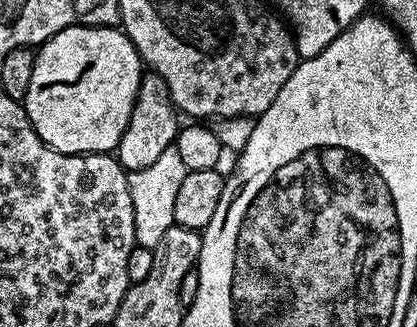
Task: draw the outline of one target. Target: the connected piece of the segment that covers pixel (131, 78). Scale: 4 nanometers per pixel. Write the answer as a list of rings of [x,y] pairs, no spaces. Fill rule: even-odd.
[[[75,24],[39,45],[35,54],[34,75],[30,78],[30,90],[26,90],[26,98],[22,103],[42,142],[71,156],[115,153],[122,134],[126,134],[126,122],[130,122],[142,75],[140,55],[128,35],[116,26]]]

